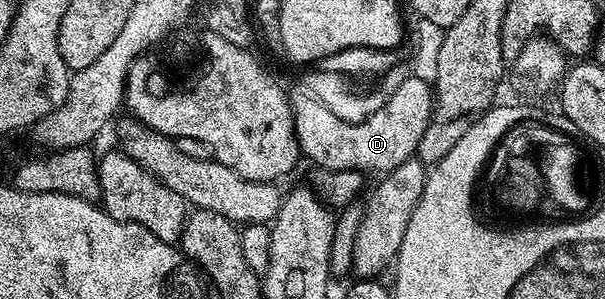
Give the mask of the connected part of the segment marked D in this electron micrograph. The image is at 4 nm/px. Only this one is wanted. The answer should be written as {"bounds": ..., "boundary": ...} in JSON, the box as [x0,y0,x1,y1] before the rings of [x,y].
{"bounds":[290,76,435,172],"boundary":[[[407,76],[407,79],[387,99],[384,97],[379,106],[360,122],[341,120],[327,108],[308,101],[306,97],[291,94],[290,99],[300,155],[306,161],[308,158],[309,161],[315,162],[311,164],[320,170],[362,170],[364,172],[396,170],[401,164],[405,164],[405,160],[416,157],[419,141],[421,136],[425,136],[425,128],[431,119],[431,109],[435,106],[432,83],[414,76]]]}

